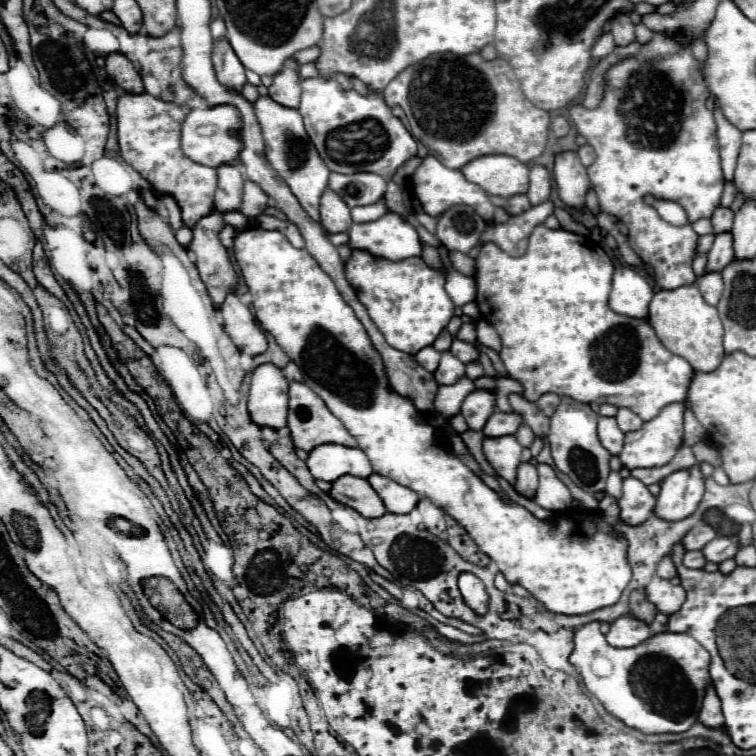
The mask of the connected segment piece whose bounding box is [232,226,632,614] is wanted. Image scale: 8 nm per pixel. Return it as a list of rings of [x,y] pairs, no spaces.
[[[258,226],[236,236],[232,250],[254,296],[252,306],[258,324],[276,338],[278,346],[300,368],[304,384],[342,420],[376,474],[444,508],[466,528],[478,548],[498,564],[508,582],[524,586],[550,612],[586,614],[618,602],[632,578],[632,570],[626,560],[626,540],[614,538],[610,524],[602,516],[596,516],[588,530],[576,528],[576,534],[586,536],[586,540],[572,540],[574,534],[554,530],[552,522],[534,518],[518,504],[502,502],[448,448],[448,442],[440,444],[436,430],[418,414],[412,400],[388,390],[382,358],[374,352],[366,330],[342,300],[330,276],[306,250],[294,248],[284,234]]]

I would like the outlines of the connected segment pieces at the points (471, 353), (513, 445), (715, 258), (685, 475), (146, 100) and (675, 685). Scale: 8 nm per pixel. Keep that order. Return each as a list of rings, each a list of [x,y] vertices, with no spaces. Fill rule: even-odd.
[[[458,338],[452,340],[450,352],[452,352],[458,360],[462,360],[464,364],[466,364],[466,362],[472,362],[472,360],[478,360],[478,350],[474,348],[474,344],[462,342],[462,340],[458,340]]]
[[[500,436],[500,438],[484,438],[482,442],[484,446],[484,456],[486,460],[492,464],[492,468],[498,472],[498,476],[502,476],[504,480],[508,480],[510,484],[514,484],[516,480],[516,470],[518,464],[522,462],[522,446],[518,444],[518,440],[514,436]]]
[[[730,232],[718,234],[710,252],[708,252],[708,262],[706,262],[706,272],[722,272],[726,264],[734,260],[734,250],[732,250],[732,236]]]
[[[698,466],[672,472],[656,498],[654,514],[666,522],[678,522],[694,514],[704,494],[704,478]]]
[[[146,92],[144,94],[122,93],[122,96],[119,95],[119,97],[116,116],[118,116],[118,144],[122,158],[136,172],[140,172],[140,176],[144,180],[148,180],[150,186],[160,196],[170,194],[176,200],[176,204],[180,206],[184,226],[194,228],[194,224],[202,216],[206,216],[206,212],[214,212],[214,192],[216,192],[216,184],[218,184],[218,174],[216,174],[216,168],[208,168],[208,166],[196,164],[190,158],[186,158],[184,152],[180,150],[180,128],[182,128],[182,122],[186,118],[186,112],[178,104],[164,102],[164,100],[154,98],[154,96],[146,94]]]
[[[590,622],[590,624],[584,624],[582,628],[576,628],[576,630],[574,630],[574,652],[570,654],[570,664],[576,666],[576,670],[578,670],[580,676],[582,676],[584,686],[588,688],[588,692],[590,692],[592,696],[596,696],[596,698],[600,700],[600,704],[606,708],[608,714],[612,714],[614,718],[622,720],[626,726],[630,726],[630,728],[634,728],[634,730],[640,730],[640,732],[644,732],[644,734],[678,734],[678,732],[686,732],[692,724],[698,722],[698,712],[700,712],[700,708],[702,708],[702,700],[704,700],[706,688],[712,684],[712,678],[710,678],[710,672],[708,672],[708,668],[710,668],[710,654],[708,654],[706,648],[702,648],[702,644],[698,644],[690,634],[662,632],[662,634],[656,634],[656,636],[648,638],[646,642],[642,642],[642,644],[638,644],[638,646],[634,646],[634,648],[612,648],[612,646],[606,642],[604,634],[600,632],[598,622]]]

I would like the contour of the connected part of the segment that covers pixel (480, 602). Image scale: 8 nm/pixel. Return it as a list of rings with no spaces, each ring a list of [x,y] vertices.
[[[462,572],[458,576],[458,588],[464,598],[464,604],[472,608],[478,616],[488,612],[488,592],[486,592],[484,582],[478,576],[470,572]]]

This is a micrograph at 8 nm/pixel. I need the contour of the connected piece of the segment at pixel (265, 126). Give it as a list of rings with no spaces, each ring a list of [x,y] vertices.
[[[260,96],[254,102],[254,110],[256,110],[256,118],[262,126],[268,162],[282,176],[282,180],[290,186],[292,194],[298,198],[298,202],[308,212],[308,216],[312,220],[318,220],[320,218],[318,216],[318,202],[320,202],[322,192],[328,186],[330,170],[326,168],[324,160],[318,156],[314,144],[310,142],[310,138],[304,130],[304,124],[302,124],[302,116],[294,108],[286,108],[286,106],[276,104],[270,96]]]

